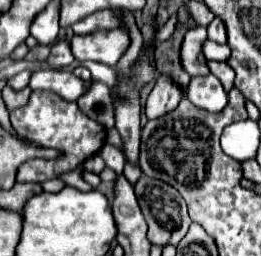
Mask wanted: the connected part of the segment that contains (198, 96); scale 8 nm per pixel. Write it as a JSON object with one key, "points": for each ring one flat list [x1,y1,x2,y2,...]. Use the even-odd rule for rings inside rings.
{"points":[[213,74,201,76,201,78,191,78,187,86,187,98,209,112,221,112,227,104,227,92,223,90,219,78]]}

